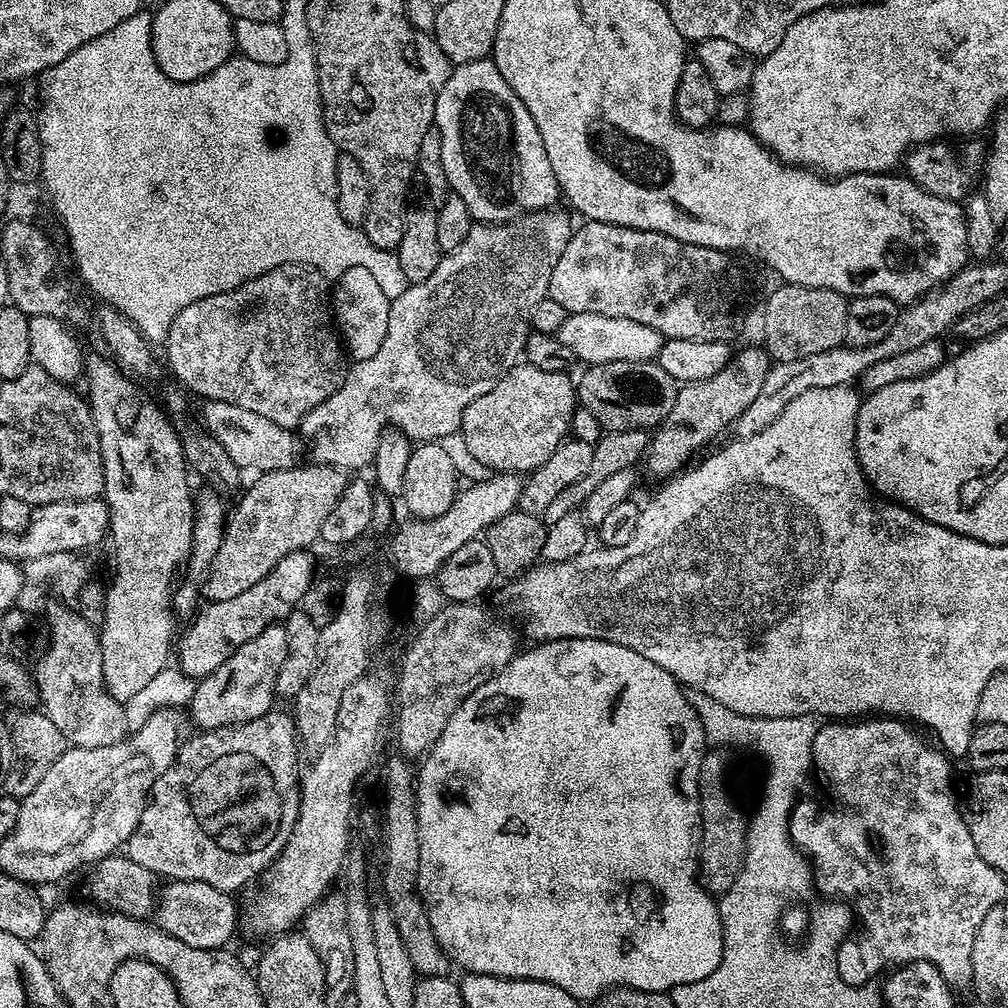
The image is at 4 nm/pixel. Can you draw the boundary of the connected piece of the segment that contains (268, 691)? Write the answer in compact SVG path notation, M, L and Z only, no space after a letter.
M283 623L271 624L258 638L250 638L246 646L238 646L234 654L218 670L214 670L209 676L199 677L193 698L190 703L192 720L197 724L197 729L211 730L213 728L229 728L235 724L245 724L254 718L262 718L262 714L273 711L272 700L277 699L276 683L278 682L278 670L288 654L288 638Z

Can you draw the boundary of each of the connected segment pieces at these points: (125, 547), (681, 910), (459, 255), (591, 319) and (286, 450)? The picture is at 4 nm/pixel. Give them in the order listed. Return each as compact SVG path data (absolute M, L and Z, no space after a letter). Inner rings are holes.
M91 355L86 360L87 380L86 399L102 450L102 499L108 505L110 544L112 540L112 548L116 551L116 578L104 596L104 621L98 624L102 674L108 693L115 700L125 702L149 685L159 671L169 667L168 655L174 652L172 635L176 632L177 619L174 615L174 585L180 568L182 572L192 555L194 491L188 485L190 467L184 456L181 434L176 433L168 422L169 415L136 385L139 383L121 372L111 359Z
M566 638L566 639L565 639L565 640L545 640L545 641L543 641L543 642L540 642L540 643L537 643L537 644L536 644L536 645L535 645L535 646L532 646L532 647L536 647L536 648L532 648L532 649L530 649L530 650L529 650L529 652L524 652L524 651L521 651L521 652L520 652L520 653L519 653L519 654L517 654L517 655L515 655L515 656L513 656L513 658L512 658L512 660L511 660L511 661L510 661L510 662L509 662L509 664L508 664L508 665L506 665L506 666L505 666L505 668L503 668L503 669L502 669L502 670L501 670L501 672L499 672L499 673L498 673L498 675L497 675L497 676L491 676L491 677L490 677L490 679L489 679L489 680L487 680L487 681L486 681L486 682L485 682L485 684L483 684L483 685L482 685L482 686L478 686L478 690L474 690L474 694L470 694L470 698L466 698L466 699L465 699L465 700L464 700L464 701L463 701L463 702L462 702L462 706L458 706L458 710L454 710L454 714L453 714L453 715L452 715L452 717L451 717L451 718L450 718L450 722L446 722L446 730L442 730L442 734L441 734L441 735L440 735L440 736L439 736L439 737L438 737L438 738L437 738L437 739L436 739L436 745L434 745L434 746L433 746L433 747L432 747L432 749L430 749L430 750L429 750L429 751L428 751L428 753L427 753L427 754L426 754L426 755L425 755L425 756L424 756L424 757L423 757L423 760L422 760L422 763L424 763L424 765L422 765L422 766L421 766L421 768L418 768L418 771L417 771L417 772L416 772L416 773L415 773L415 776L414 776L414 787L415 787L415 789L416 789L416 821L417 821L417 822L418 822L418 882L417 882L417 883L416 883L416 891L417 891L417 892L419 892L419 894L420 894L420 900L421 900L421 901L422 901L422 903L424 903L424 909L425 909L425 910L426 910L426 914L427 914L427 915L428 915L428 917L429 917L429 918L430 918L430 926L431 926L431 927L432 927L432 929L433 929L433 930L434 930L434 938L438 938L438 942L439 942L439 943L440 943L440 948L441 948L441 950L443 950L443 951L444 951L444 954L445 954L445 956L447 956L447 957L448 957L448 959L449 959L449 961L451 961L451 963L452 963L452 964L453 964L453 965L455 965L455 964L457 964L457 966L458 966L458 967L460 967L460 968L464 968L464 969L463 969L463 971L464 971L464 972L465 972L465 973L476 973L476 974L478 974L478 975L492 975L492 976L500 976L500 977L501 977L501 978L502 978L502 979L510 979L510 980L541 980L541 981L542 981L542 982L544 982L544 983L552 983L552 984L553 984L553 985L554 985L554 986L556 986L556 987L561 987L561 988L562 988L562 990L566 990L566 993L568 993L568 994L570 994L570 995L572 995L572 996L573 996L573 998L575 998L575 999L576 999L576 1000L578 1000L578 1001L581 1001L581 1002L587 1002L587 1000L589 1000L589 1002L592 1002L592 1001L595 1001L595 1000L596 1000L596 999L597 999L597 998L599 998L599 997L601 997L601 996L603 996L603 995L604 995L604 993L605 993L605 992L607 992L607 991L608 991L608 989L610 989L610 988L637 988L637 989L638 989L638 990L646 990L646 991L647 991L647 992L666 992L666 993L671 993L671 991L672 991L672 989L673 989L673 988L677 988L677 987L678 987L678 986L682 986L682 985L683 985L683 984L689 984L689 983L690 983L690 982L698 982L698 981L699 981L699 980L701 980L701 979L702 979L702 978L706 978L706 977L707 977L707 976L709 976L709 975L710 975L710 974L714 974L714 970L715 970L715 969L716 969L716 967L717 967L717 966L718 966L718 965L720 965L720 963L721 963L721 962L722 962L722 954L723 954L723 953L724 953L724 927L723 927L723 926L722 926L722 922L721 922L721 921L720 921L720 910L719 910L719 907L718 907L718 904L717 904L717 901L716 901L716 900L715 900L715 899L714 899L714 898L713 898L713 897L712 897L712 895L711 895L711 894L710 894L710 893L709 893L709 892L707 892L707 890L705 890L705 888L704 888L704 887L703 887L703 886L701 886L701 885L700 885L700 882L699 882L699 879L698 879L698 860L697 860L697 857L696 857L696 856L695 856L695 855L694 855L694 853L695 853L695 852L696 852L696 851L697 851L697 848L698 848L698 829L699 829L699 826L700 826L700 790L699 790L699 787L698 787L698 785L699 785L699 783L700 783L700 768L701 768L701 766L703 766L703 765L704 765L704 758L705 758L705 755L706 755L706 741L705 741L705 738L704 738L704 731L703 731L703 730L702 730L702 722L701 722L701 721L700 721L700 719L699 719L699 718L697 718L697 717L696 717L696 711L695 711L695 710L694 710L694 706L693 706L693 705L692 705L692 704L691 704L691 702L689 702L689 701L688 701L688 698L687 698L687 695L686 695L686 692L685 692L685 689L684 689L684 688L683 688L683 687L682 687L682 685L681 685L681 683L680 683L680 681L679 681L679 680L675 680L675 678L673 678L673 676L671 676L671 675L670 675L670 674L669 674L669 673L668 673L668 672L667 672L667 671L666 671L666 670L662 670L662 666L654 666L654 662L650 662L650 658L642 658L642 654L638 654L638 650L630 650L630 649L629 649L629 648L627 648L627 647L626 647L626 646L618 646L618 645L617 645L617 644L615 644L615 643L614 643L614 642L606 642L606 641L605 641L605 640L595 640L595 639L594 639L594 638Z
M541 210L539 212L529 212L517 219L508 221L507 224L482 224L473 223L470 234L462 242L462 246L445 251L441 255L438 266L430 278L426 278L417 284L409 284L408 289L398 298L391 301L388 306L387 324L383 327L383 340L378 352L373 357L365 360L357 360L345 371L344 381L326 402L322 402L310 410L298 425L298 432L306 441L307 451L312 452L311 459L317 464L329 464L332 468L365 468L371 465L374 454L378 450L380 433L385 428L391 426L400 432L405 432L408 439L413 442L440 442L446 435L454 435L460 432L462 414L474 398L482 398L486 390L490 390L499 382L512 368L516 367L518 361L524 355L524 347L528 341L528 334L532 331L532 315L534 306L538 302L548 299L548 287L550 286L550 274L554 274L554 266L558 266L558 258L562 258L562 250L566 250L566 242L570 242L574 231L574 223L564 212L557 210Z
M573 312L562 322L558 333L560 341L570 349L577 361L585 360L591 366L602 362L619 360L655 361L660 354L665 337L658 330L642 326L640 322L630 322L628 318L610 318L602 314Z
M210 400L203 406L203 431L216 440L235 467L237 464L240 468L249 468L252 474L259 474L294 468L301 463L300 455L305 455L306 448L293 429L278 426L268 418L254 414L252 410L242 410L242 406L234 406L230 402Z

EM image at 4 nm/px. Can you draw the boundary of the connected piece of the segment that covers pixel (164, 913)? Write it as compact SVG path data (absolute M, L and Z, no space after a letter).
M174 880L165 883L159 889L154 909L154 923L166 934L178 938L178 942L186 942L186 946L214 952L225 947L224 944L236 932L238 924L238 908L231 895L214 886L206 886L206 882L190 882Z

